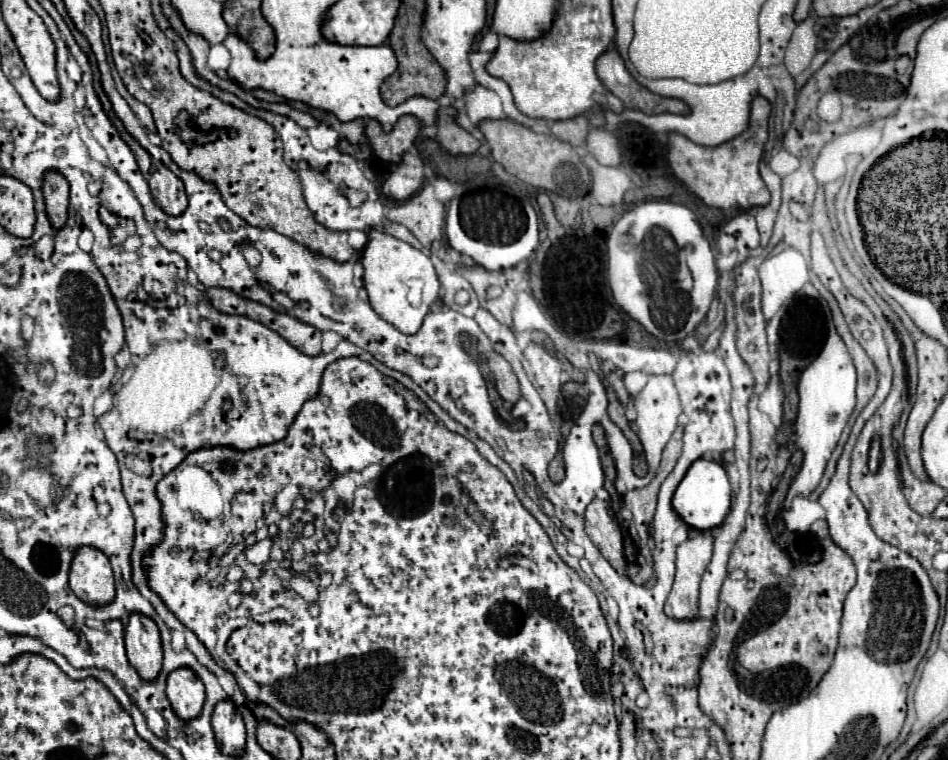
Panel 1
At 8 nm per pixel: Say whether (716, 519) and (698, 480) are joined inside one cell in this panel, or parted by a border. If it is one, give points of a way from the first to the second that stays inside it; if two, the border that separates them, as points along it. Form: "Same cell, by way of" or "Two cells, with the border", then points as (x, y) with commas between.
Same cell, by way of (709, 500)

